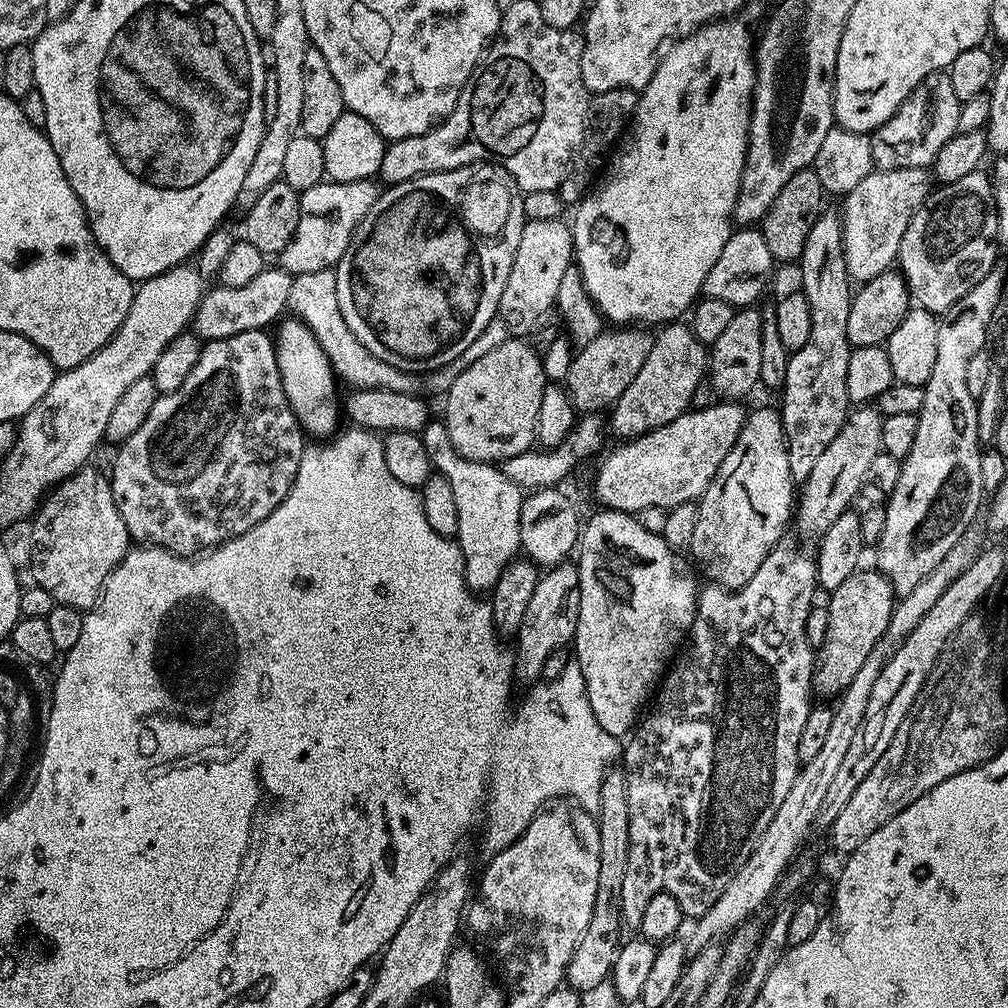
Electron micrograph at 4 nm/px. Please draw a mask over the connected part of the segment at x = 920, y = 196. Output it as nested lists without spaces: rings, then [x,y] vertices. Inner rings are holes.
[[[928,168],[873,170],[843,197],[844,261],[849,277],[863,282],[878,278],[897,263],[906,226],[928,199],[934,188],[934,176]]]

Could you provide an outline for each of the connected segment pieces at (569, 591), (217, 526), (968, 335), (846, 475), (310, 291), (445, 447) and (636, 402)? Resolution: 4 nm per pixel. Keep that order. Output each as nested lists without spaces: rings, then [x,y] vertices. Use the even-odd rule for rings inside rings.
[[[565,562],[549,568],[537,579],[534,594],[526,606],[522,626],[514,637],[514,676],[517,681],[541,679],[542,662],[554,650],[571,645],[576,636],[580,606],[580,570],[575,563]]]
[[[246,330],[245,333],[234,334],[233,337],[207,341],[201,347],[198,362],[194,362],[194,368],[187,375],[186,382],[182,382],[178,390],[157,395],[150,414],[146,414],[146,422],[142,422],[142,426],[138,426],[138,430],[134,430],[134,434],[130,434],[130,438],[119,445],[117,452],[120,453],[112,464],[112,472],[110,471],[112,497],[118,506],[118,514],[122,514],[122,522],[126,522],[129,537],[137,545],[165,548],[167,552],[172,552],[176,556],[191,558],[199,553],[207,552],[209,548],[217,548],[219,544],[233,540],[236,536],[246,534],[254,526],[258,526],[258,522],[266,519],[292,489],[305,447],[306,434],[297,423],[296,415],[288,405],[288,399],[281,384],[273,337],[264,330]]]
[[[994,270],[990,274],[986,274],[986,278],[982,278],[982,282],[978,282],[978,286],[974,286],[964,297],[959,300],[954,307],[949,308],[946,316],[948,321],[943,321],[938,330],[938,354],[934,357],[934,370],[930,374],[930,378],[923,384],[924,401],[922,402],[919,415],[916,416],[918,422],[918,434],[914,434],[914,446],[910,446],[910,454],[906,454],[900,466],[898,474],[898,482],[894,488],[894,492],[890,494],[887,503],[884,504],[886,510],[885,529],[882,530],[881,538],[874,545],[876,551],[875,571],[878,571],[892,584],[892,591],[897,597],[910,594],[910,590],[914,590],[914,586],[918,586],[918,582],[922,582],[922,578],[926,578],[926,574],[930,574],[930,570],[934,570],[934,566],[938,566],[938,562],[942,562],[942,558],[946,558],[946,553],[954,546],[954,542],[958,542],[958,538],[962,538],[962,534],[966,534],[966,530],[973,527],[976,511],[980,508],[980,498],[982,499],[982,473],[980,465],[980,457],[982,453],[982,444],[978,438],[978,410],[976,409],[977,399],[970,396],[966,390],[966,366],[970,363],[970,358],[979,352],[985,351],[988,340],[988,327],[992,324],[992,319],[996,316],[996,307],[1000,304],[1000,295],[1004,292],[1004,276],[1000,270]]]
[[[857,407],[847,413],[842,430],[838,430],[834,442],[830,442],[830,446],[822,450],[818,462],[814,462],[814,470],[810,470],[808,477],[802,481],[801,488],[804,489],[801,492],[799,489],[798,503],[794,508],[794,528],[796,524],[795,531],[805,541],[819,541],[826,530],[830,530],[830,526],[838,522],[840,515],[853,507],[852,499],[855,501],[859,497],[862,480],[870,462],[882,452],[880,443],[883,425],[882,416],[875,407]]]
[[[333,269],[311,271],[293,277],[287,309],[311,330],[316,341],[321,346],[332,370],[337,377],[349,387],[358,389],[394,390],[395,393],[410,393],[412,395],[428,392],[437,398],[447,395],[454,384],[452,372],[444,372],[443,366],[433,371],[414,373],[404,372],[398,367],[390,366],[381,359],[374,358],[364,346],[358,342],[356,336],[346,326],[342,312],[338,309],[337,276]]]
[[[430,422],[422,435],[433,469],[450,482],[454,503],[458,506],[455,539],[464,555],[464,581],[477,594],[491,593],[498,578],[502,578],[502,570],[521,555],[520,523],[525,493],[503,473],[500,466],[489,466],[458,454],[444,423]]]
[[[669,322],[663,325],[655,333],[650,346],[650,354],[646,354],[646,362],[642,362],[642,370],[638,370],[634,382],[630,382],[630,386],[626,386],[626,390],[622,390],[622,394],[610,409],[610,415],[612,415],[611,435],[613,432],[614,435],[620,436],[616,438],[621,441],[634,440],[638,436],[645,436],[647,432],[653,432],[670,422],[674,422],[674,418],[678,418],[682,413],[689,411],[694,398],[694,390],[705,379],[709,368],[709,349],[694,338],[691,327],[687,323]]]

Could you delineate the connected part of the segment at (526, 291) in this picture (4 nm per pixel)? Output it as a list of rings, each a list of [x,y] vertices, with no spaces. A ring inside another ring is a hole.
[[[563,219],[546,222],[527,221],[521,227],[518,250],[514,254],[514,266],[510,266],[510,278],[502,290],[498,318],[506,326],[509,337],[524,338],[536,328],[536,323],[556,308],[558,286],[566,270],[573,267],[572,230]]]

